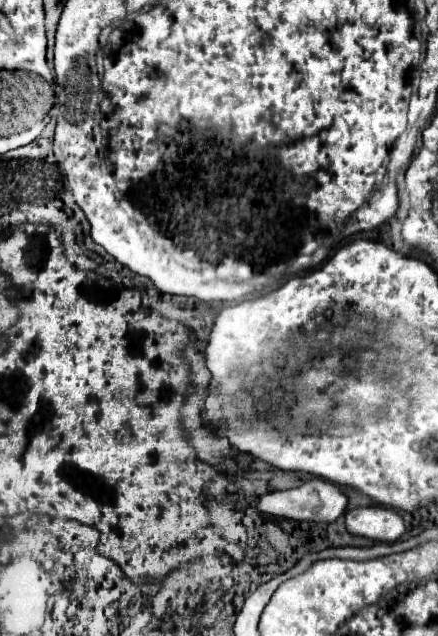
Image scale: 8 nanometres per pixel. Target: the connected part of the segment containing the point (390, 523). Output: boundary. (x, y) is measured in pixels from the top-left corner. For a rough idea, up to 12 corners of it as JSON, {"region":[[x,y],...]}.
{"region":[[357,507],[345,513],[351,535],[399,541],[405,523],[395,509]]}

